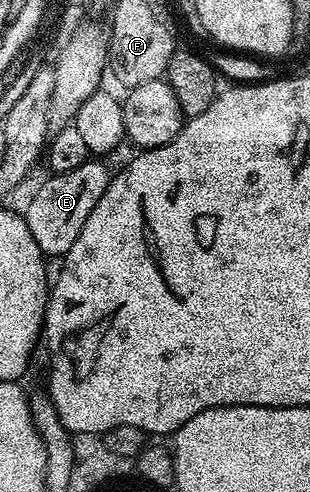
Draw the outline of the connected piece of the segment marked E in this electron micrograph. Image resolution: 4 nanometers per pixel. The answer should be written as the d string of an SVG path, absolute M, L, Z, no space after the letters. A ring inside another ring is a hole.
M89 161L78 165L78 169L74 169L70 173L49 174L47 176L49 179L33 193L28 208L23 208L22 214L30 229L30 237L34 237L38 249L44 256L52 257L52 255L56 255L56 257L62 257L70 249L70 245L74 245L74 241L78 241L78 233L82 233L82 225L86 225L86 217L90 217L94 205L98 205L98 201L102 201L102 193L106 193L108 188L110 171L107 171L100 163L103 162Z

